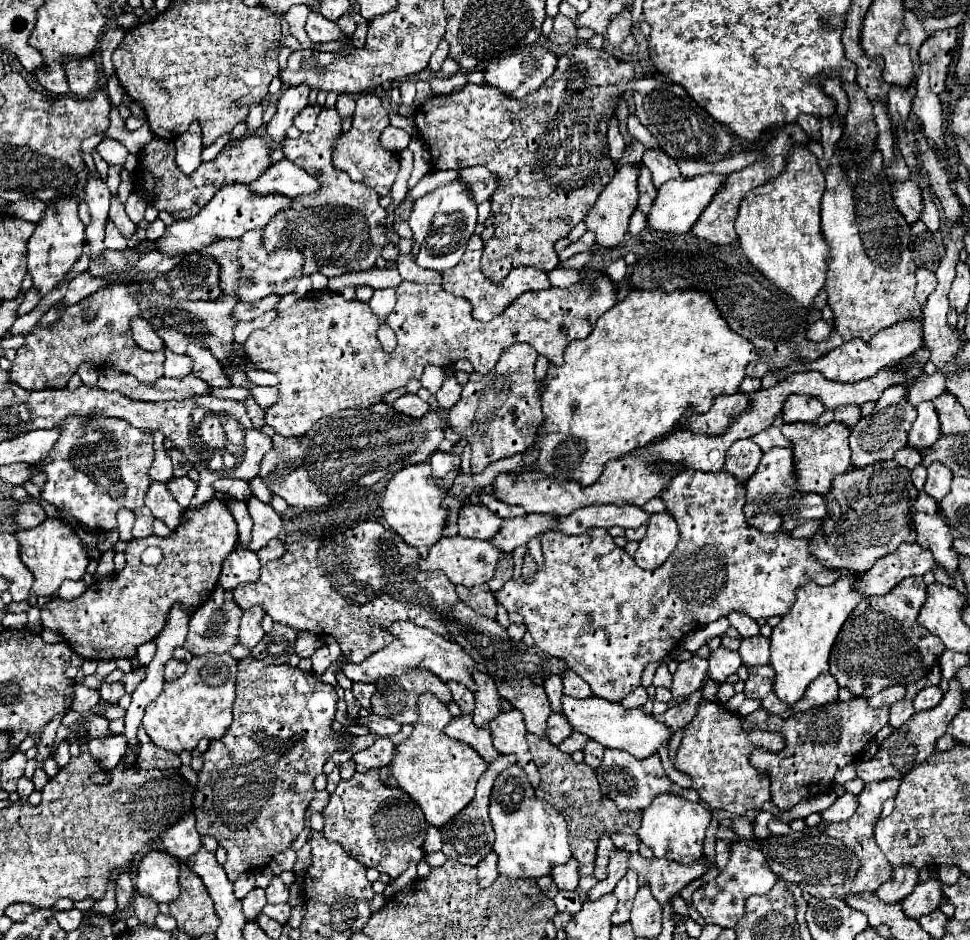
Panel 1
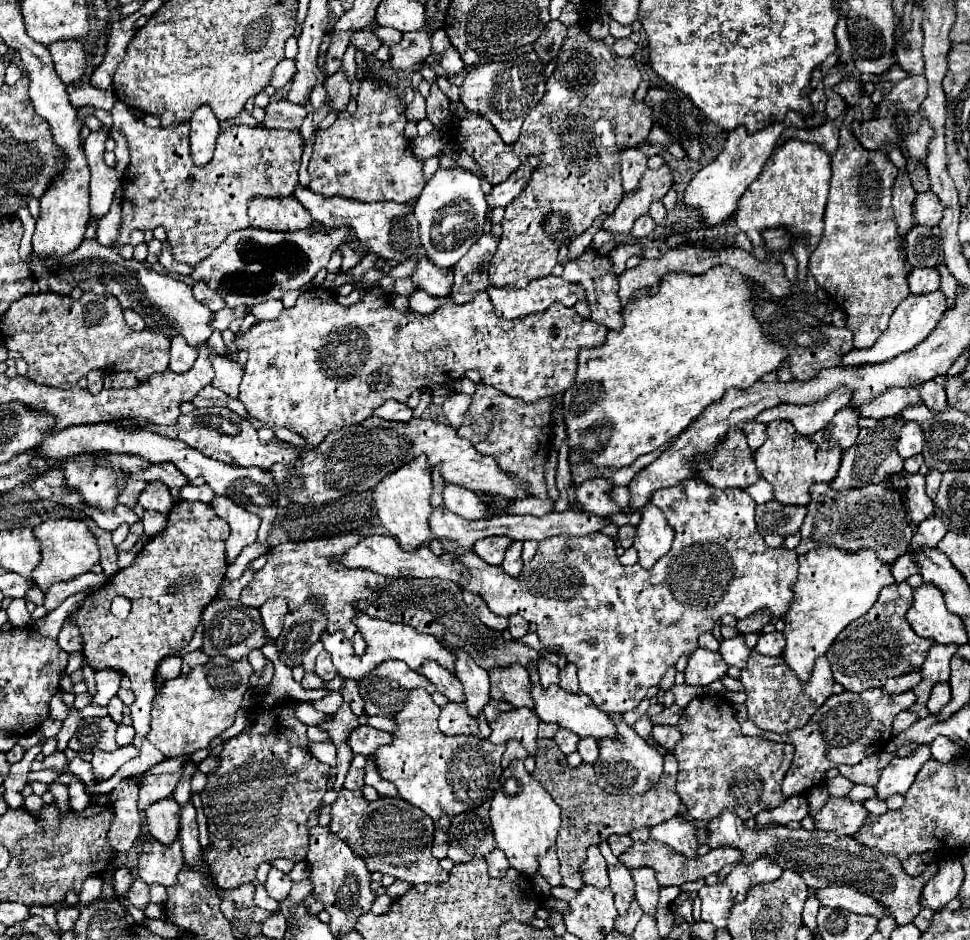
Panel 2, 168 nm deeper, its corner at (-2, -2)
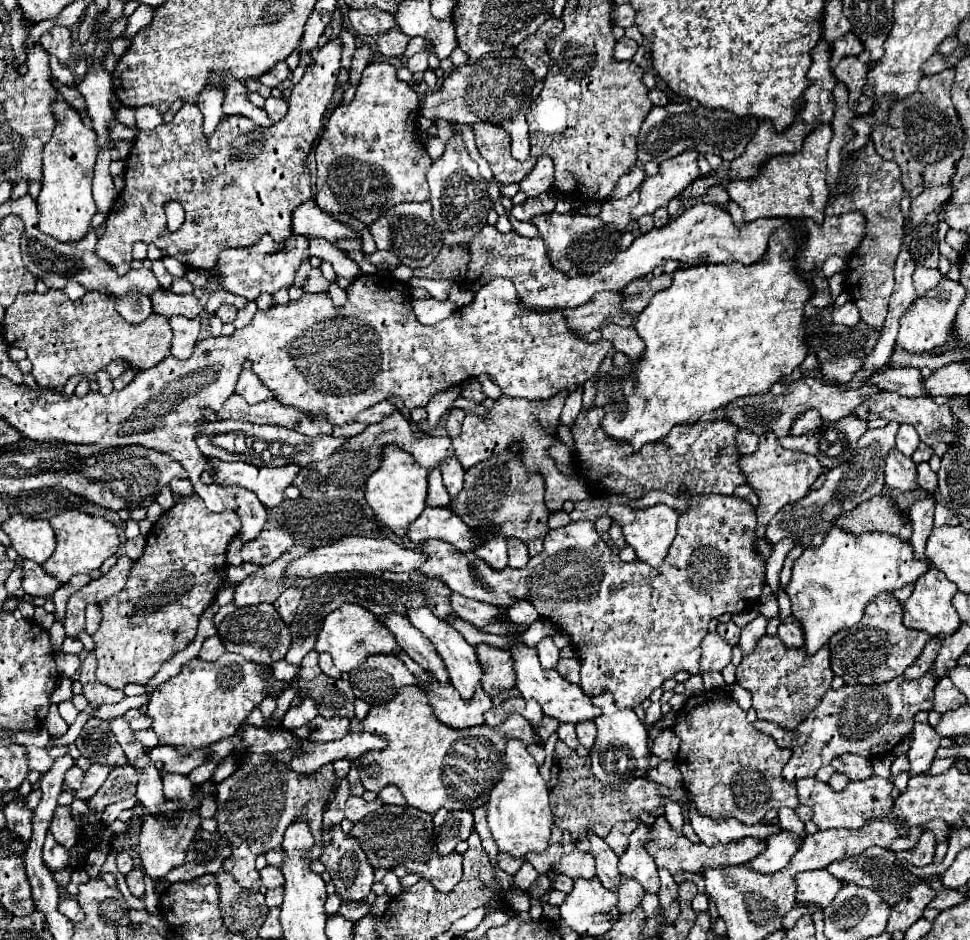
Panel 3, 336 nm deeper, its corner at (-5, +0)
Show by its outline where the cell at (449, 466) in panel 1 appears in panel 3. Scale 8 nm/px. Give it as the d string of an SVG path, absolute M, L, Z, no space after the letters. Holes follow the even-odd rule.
M432 469L430 471L430 477L428 477L428 499L426 499L426 505L448 505L450 503L450 497L448 497L448 491L442 483L442 473L440 469Z

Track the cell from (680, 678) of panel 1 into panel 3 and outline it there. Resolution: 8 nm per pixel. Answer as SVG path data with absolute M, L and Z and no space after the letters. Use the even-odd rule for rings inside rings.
M708 633L702 639L702 659L700 659L700 673L722 671L732 659L732 647L718 635Z

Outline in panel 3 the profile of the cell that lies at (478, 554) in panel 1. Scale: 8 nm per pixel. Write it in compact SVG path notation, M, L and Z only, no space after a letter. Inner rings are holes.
M344 537L334 541L332 545L314 547L306 557L292 561L292 565L286 569L286 575L290 577L320 577L326 573L340 573L340 571L394 571L394 573L414 573L418 571L426 561L426 555L418 549L406 549L398 543L392 543L392 539L382 537Z

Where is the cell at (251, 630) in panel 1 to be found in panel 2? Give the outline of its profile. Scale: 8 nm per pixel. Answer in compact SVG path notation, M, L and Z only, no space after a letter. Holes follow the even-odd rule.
M281 597L269 599L269 601L263 603L263 607L259 611L261 611L261 617L263 617L263 625L267 627L267 633L275 639L281 633L283 617L289 611L287 609L287 599L281 599Z

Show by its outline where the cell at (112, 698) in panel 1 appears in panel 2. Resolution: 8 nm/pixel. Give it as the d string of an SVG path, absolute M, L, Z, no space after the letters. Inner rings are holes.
M115 695L113 699L111 699L111 703L109 703L109 707L107 707L107 711L109 711L109 715L111 715L111 719L117 723L117 725L121 725L121 719L123 719L123 701Z

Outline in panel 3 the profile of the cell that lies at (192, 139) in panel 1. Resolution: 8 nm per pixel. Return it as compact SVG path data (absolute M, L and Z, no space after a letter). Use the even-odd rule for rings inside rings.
M212 77L210 85L198 97L198 107L200 107L202 115L204 115L204 135L206 137L210 137L214 133L216 125L224 117L224 113L222 113L222 101L224 101L224 91L218 85L218 79Z

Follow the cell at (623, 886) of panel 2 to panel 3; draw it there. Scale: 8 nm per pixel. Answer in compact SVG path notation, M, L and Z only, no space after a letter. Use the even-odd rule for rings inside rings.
M590 835L590 843L592 843L590 853L596 857L596 865L598 865L598 879L606 889L618 891L620 877L622 877L618 871L618 857L598 835Z

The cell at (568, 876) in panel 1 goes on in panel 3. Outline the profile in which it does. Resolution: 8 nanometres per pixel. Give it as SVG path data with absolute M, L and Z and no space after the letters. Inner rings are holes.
M528 853L528 855L526 855L526 861L532 863L532 867L534 867L540 875L548 875L548 873L552 871L552 865L554 865L554 857L550 857L550 855L546 855L546 853L542 853L542 855L538 855L538 853Z

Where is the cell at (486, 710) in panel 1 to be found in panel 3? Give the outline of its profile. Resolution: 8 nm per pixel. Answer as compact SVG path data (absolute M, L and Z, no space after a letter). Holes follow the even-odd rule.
M418 607L418 609L410 609L410 615L408 615L410 623L420 629L428 639L430 643L436 647L436 651L442 655L442 661L448 669L448 675L450 675L450 681L452 685L460 691L462 699L464 701L470 701L472 695L474 695L474 689L478 685L482 685L482 675L484 675L484 669L482 665L478 663L478 657L476 657L476 649L444 619L438 619L430 609L426 607Z

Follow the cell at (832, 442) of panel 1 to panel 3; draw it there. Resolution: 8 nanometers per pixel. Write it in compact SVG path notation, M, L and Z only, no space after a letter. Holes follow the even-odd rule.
M768 431L766 435L760 437L760 445L758 445L758 449L754 453L740 457L740 469L746 473L748 485L760 497L760 505L756 507L756 515L758 515L756 535L758 537L764 537L764 525L768 525L768 521L784 505L802 499L810 491L812 481L820 473L824 473L824 467L818 463L818 459L814 455L808 455L808 453L802 453L802 451L784 449L774 431Z

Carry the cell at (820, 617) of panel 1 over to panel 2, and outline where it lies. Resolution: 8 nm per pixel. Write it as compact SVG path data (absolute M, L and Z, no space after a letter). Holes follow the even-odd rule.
M819 545L811 551L807 551L805 555L799 557L799 577L793 583L793 603L789 607L789 611L783 615L785 621L785 637L787 637L787 645L783 651L783 659L785 663L795 671L795 675L801 681L807 681L811 677L813 671L813 663L819 655L825 655L829 645L835 641L835 637L855 619L863 617L865 611L869 611L875 605L875 599L879 597L879 591L885 585L895 583L893 575L891 575L891 565L883 563L875 551L871 549L859 549L855 551L841 551L833 545Z

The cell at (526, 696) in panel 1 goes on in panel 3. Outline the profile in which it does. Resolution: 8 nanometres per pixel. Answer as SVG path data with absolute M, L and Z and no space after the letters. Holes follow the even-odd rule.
M478 645L478 661L484 667L482 689L486 689L488 697L496 697L498 691L506 691L516 687L514 673L514 657L508 649L496 649L490 645Z

